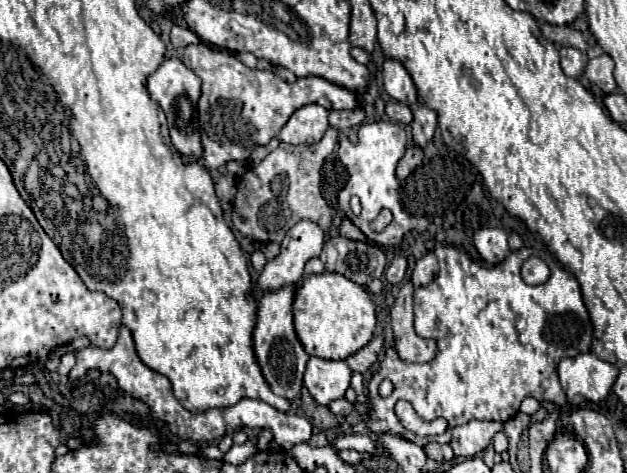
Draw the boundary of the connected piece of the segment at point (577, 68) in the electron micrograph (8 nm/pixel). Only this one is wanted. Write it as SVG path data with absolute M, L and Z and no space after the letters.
M560 48L560 58L562 70L570 78L578 78L588 64L588 56L576 48Z

